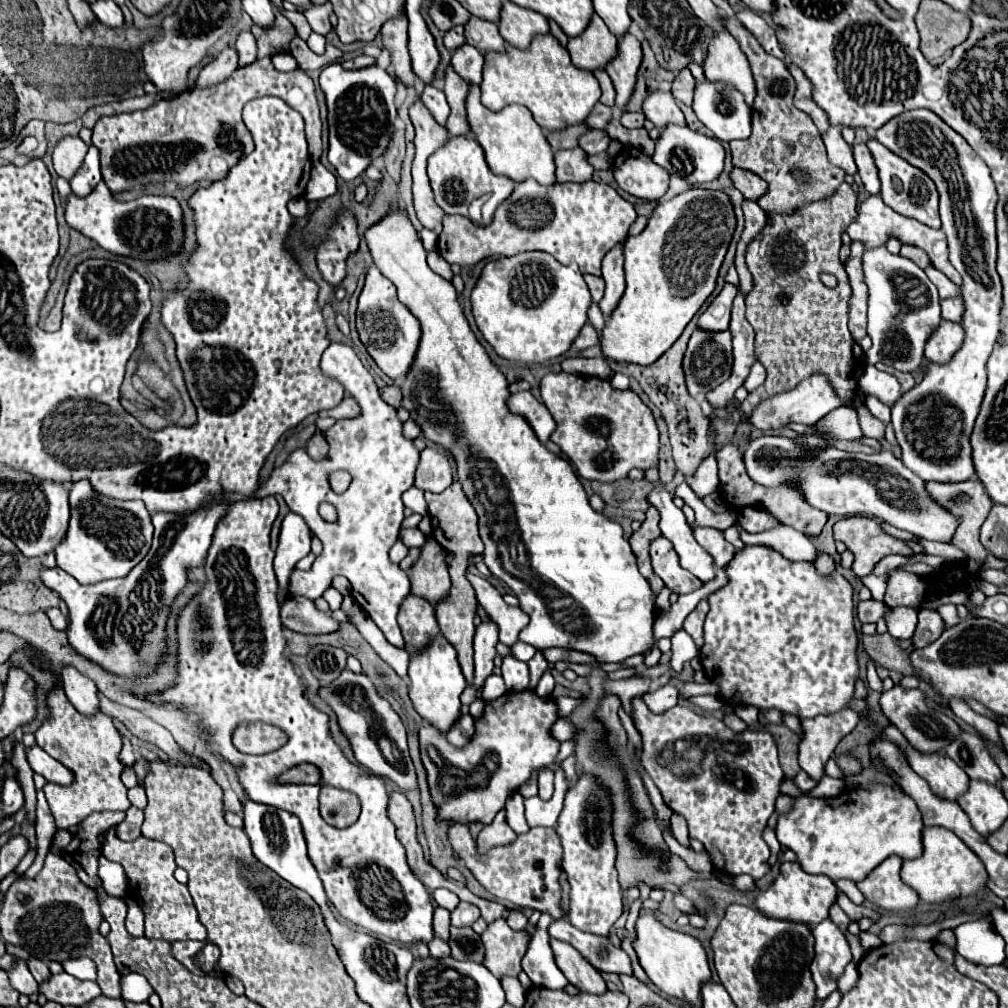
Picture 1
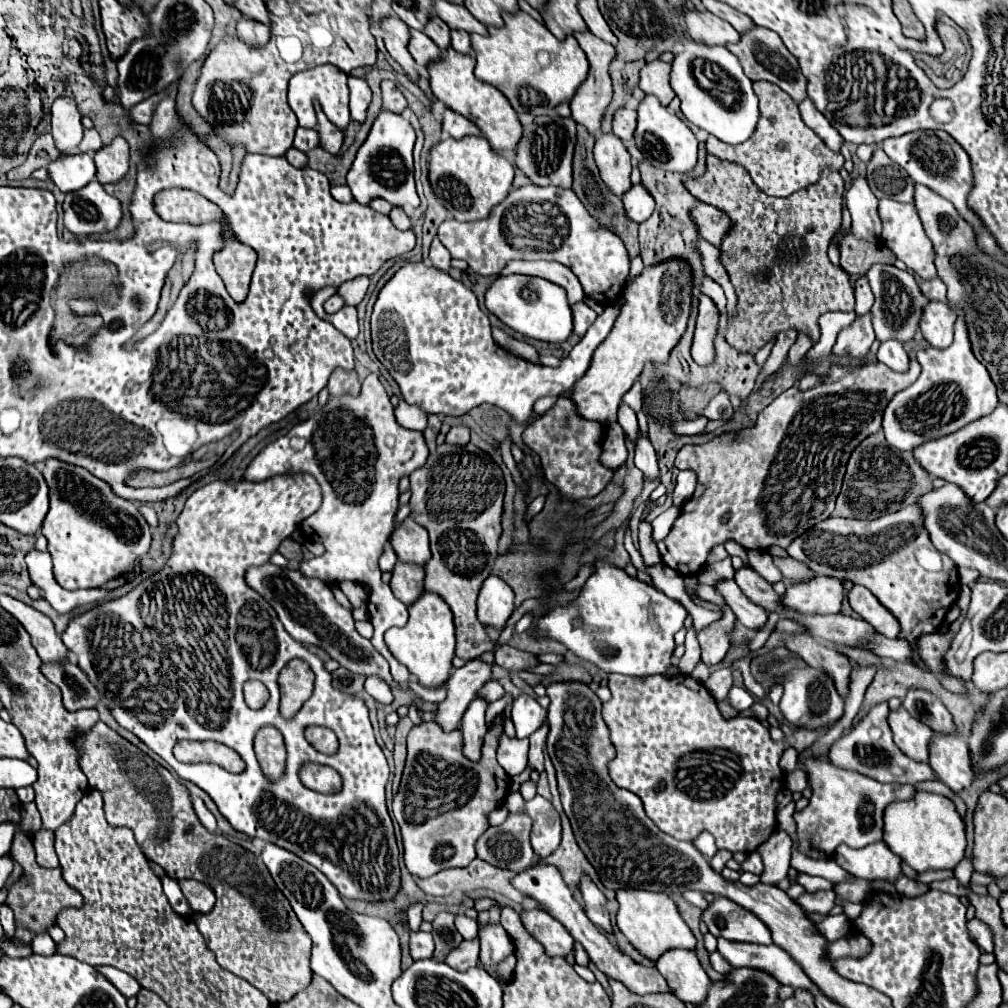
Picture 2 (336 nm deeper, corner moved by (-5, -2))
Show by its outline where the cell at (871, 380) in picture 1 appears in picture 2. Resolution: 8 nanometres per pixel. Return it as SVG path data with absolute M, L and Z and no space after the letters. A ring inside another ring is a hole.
M888 339L888 341L880 343L880 349L878 349L876 357L878 357L880 363L888 365L894 371L906 371L908 361L910 361L906 349L896 339Z

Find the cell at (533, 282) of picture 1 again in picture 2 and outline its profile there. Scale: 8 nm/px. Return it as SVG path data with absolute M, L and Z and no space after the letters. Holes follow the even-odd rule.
M528 275L498 277L486 291L484 305L504 325L532 339L562 343L572 333L572 311L566 301L566 291L540 277L528 277Z

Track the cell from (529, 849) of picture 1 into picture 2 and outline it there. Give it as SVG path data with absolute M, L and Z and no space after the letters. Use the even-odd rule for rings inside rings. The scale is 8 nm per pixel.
M534 863L532 867L528 867L528 869L524 869L522 873L516 875L514 881L512 881L512 885L514 885L518 891L522 891L524 895L532 897L532 899L534 899L542 909L546 909L554 919L558 919L558 921L572 933L572 937L584 945L584 949L588 951L588 955L590 955L590 959L596 963L596 967L598 967L602 973L606 973L610 979L616 979L616 981L624 983L624 985L626 985L632 993L636 993L636 995L666 993L666 991L668 991L666 981L664 981L664 977L660 975L660 971L656 971L654 967L644 967L644 965L632 961L632 959L630 959L628 955L624 955L618 947L612 947L612 943L608 941L608 937L588 921L588 917L586 917L582 905L572 897L572 893L568 891L566 883L562 881L560 871L558 871L554 865Z

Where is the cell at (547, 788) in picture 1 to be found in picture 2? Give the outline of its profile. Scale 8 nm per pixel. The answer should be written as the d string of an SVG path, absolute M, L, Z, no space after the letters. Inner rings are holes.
M512 793L504 801L504 807L508 811L524 811L532 817L532 847L540 859L556 851L560 843L560 817L550 801L540 795L524 801L520 793Z

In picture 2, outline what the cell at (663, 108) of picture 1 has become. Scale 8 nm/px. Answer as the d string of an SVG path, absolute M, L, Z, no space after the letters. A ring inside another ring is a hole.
M656 59L642 67L640 83L638 83L644 93L656 95L664 107L674 99L674 91L668 83L668 75L670 75L670 65Z

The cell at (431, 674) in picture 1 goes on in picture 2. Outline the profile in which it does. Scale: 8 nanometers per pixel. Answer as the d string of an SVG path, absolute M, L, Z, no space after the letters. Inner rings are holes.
M424 591L412 605L408 605L410 619L402 629L390 629L386 633L386 645L392 655L408 667L408 671L418 679L424 687L440 687L448 681L454 657L454 619L448 603L436 595Z

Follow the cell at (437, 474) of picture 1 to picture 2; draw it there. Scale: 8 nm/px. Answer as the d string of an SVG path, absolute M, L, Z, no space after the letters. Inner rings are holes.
M454 425L448 435L446 435L446 443L454 443L454 445L466 445L470 441L470 429L466 425Z

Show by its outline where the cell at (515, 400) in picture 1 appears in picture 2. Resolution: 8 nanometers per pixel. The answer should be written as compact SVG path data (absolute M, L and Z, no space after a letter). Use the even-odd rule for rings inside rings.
M406 263L396 271L396 275L382 287L374 311L372 311L372 345L378 361L388 369L388 373L398 383L402 397L406 403L420 405L426 413L434 415L452 415L460 417L466 415L470 409L490 403L496 405L512 415L514 421L524 423L530 419L532 405L538 397L544 395L562 395L564 391L572 388L572 385L586 373L592 353L596 347L606 339L614 325L614 309L612 305L606 305L604 313L596 319L596 323L588 329L588 333L582 337L582 341L572 349L568 357L562 359L558 367L544 367L536 363L528 363L514 353L508 353L506 349L500 349L492 341L490 335L490 321L480 311L476 295L460 281L450 277L448 273L426 267L424 263Z

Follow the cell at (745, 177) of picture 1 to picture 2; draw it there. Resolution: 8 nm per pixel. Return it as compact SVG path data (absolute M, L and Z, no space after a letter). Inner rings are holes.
M706 155L706 173L702 177L684 179L684 187L698 201L714 205L716 209L720 209L730 217L730 229L720 243L720 263L728 271L738 297L736 315L728 319L728 331L724 335L734 349L742 353L758 351L782 329L804 331L812 337L812 341L818 341L820 315L828 311L854 309L854 291L848 283L848 273L844 273L842 267L834 267L828 261L828 245L842 223L840 211L842 211L844 181L838 171L824 169L818 183L790 195L788 199L778 199L778 197L764 195L754 185L750 173L742 165L732 161L722 161L714 155Z

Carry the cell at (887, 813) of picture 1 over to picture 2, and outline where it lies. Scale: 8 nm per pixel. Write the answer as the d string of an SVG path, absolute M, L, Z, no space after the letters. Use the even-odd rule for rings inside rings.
M808 757L798 761L802 763L802 769L808 775L808 785L812 789L808 807L800 813L794 813L798 849L812 859L832 859L840 843L858 849L882 841L882 813L886 805L894 801L906 801L914 795L912 785L884 785L862 773L836 767L828 759Z

